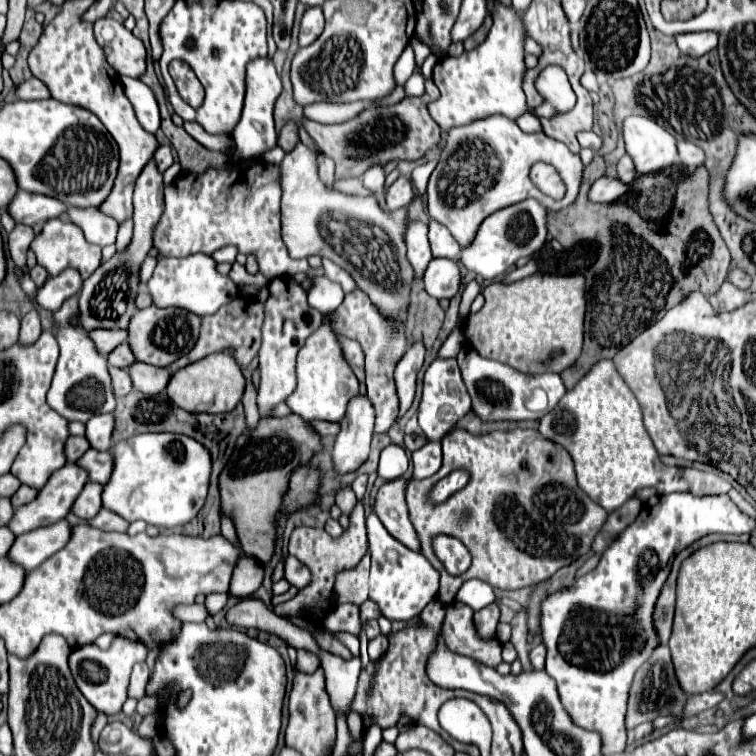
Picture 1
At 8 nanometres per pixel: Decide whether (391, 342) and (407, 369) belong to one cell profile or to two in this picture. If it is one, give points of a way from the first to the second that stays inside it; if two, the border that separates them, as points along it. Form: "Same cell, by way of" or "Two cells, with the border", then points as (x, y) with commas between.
Two cells, with the border (398, 420), (400, 405), (394, 372), (398, 362), (407, 352), (410, 342)

